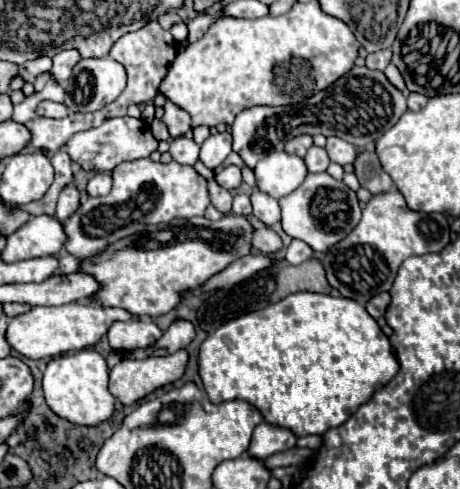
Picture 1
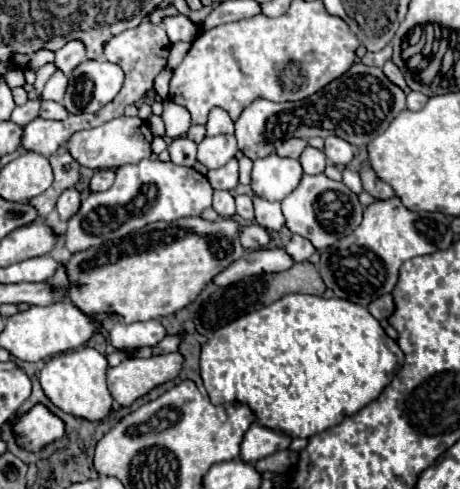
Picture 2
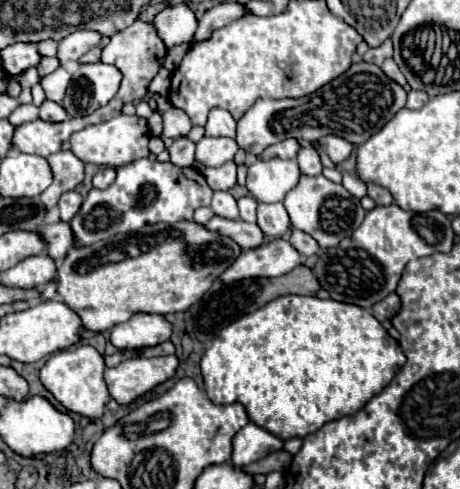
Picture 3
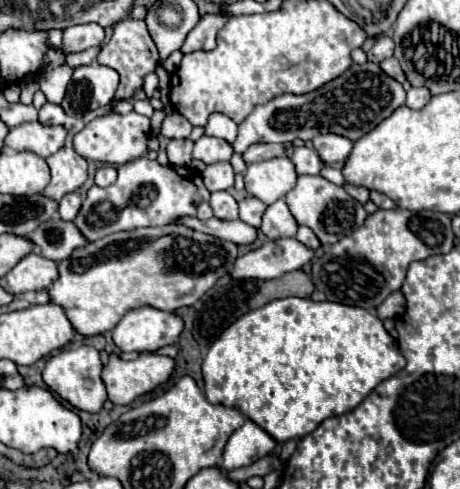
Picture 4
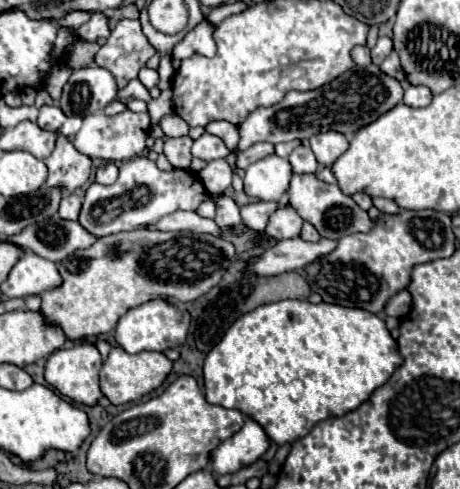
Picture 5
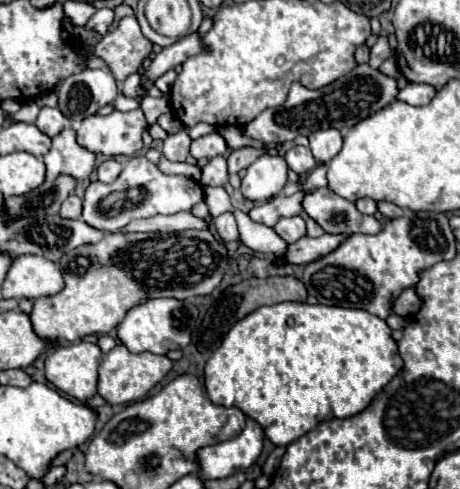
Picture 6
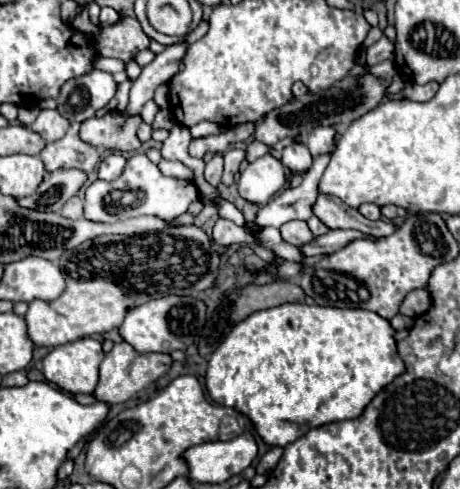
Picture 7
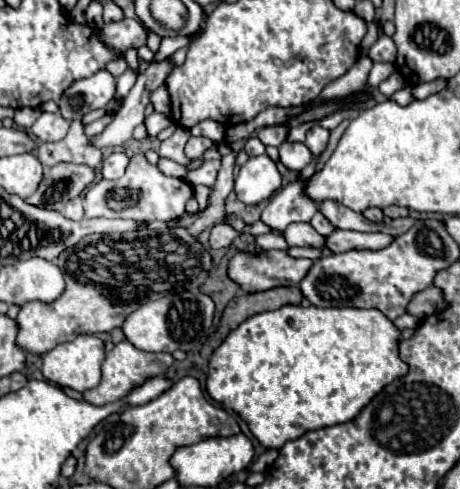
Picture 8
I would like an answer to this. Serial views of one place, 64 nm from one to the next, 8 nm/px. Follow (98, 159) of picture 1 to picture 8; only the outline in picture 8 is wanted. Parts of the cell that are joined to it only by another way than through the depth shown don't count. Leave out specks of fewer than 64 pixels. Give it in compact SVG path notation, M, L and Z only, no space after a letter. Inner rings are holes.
M106 114L106 116L102 116L100 120L96 120L96 122L90 122L86 128L84 128L84 132L86 132L86 136L88 138L92 138L92 136L96 136L96 134L100 134L108 124L110 124L110 120L112 120L112 116L110 114Z

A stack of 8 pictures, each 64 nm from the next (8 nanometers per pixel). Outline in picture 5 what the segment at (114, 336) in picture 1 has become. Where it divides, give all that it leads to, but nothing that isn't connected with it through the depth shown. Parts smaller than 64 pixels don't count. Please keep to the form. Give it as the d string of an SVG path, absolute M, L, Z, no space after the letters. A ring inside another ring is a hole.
M150 300L136 308L130 308L116 326L116 342L128 352L138 354L144 350L164 352L168 348L178 348L186 342L190 328L190 312L182 306L168 304L168 300Z

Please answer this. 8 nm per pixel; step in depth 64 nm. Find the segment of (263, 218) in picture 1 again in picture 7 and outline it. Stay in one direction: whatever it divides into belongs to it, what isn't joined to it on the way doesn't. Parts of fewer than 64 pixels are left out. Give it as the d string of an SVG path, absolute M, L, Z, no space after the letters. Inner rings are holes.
M292 220L292 222L284 224L280 228L280 232L282 232L282 238L294 246L304 246L314 240L314 234L310 232L308 224L302 220Z

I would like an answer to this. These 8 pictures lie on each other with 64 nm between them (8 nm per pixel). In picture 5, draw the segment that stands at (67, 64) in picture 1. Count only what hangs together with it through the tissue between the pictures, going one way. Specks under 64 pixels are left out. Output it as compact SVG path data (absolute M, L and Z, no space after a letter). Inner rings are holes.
M96 12L84 26L74 30L74 34L86 42L96 42L98 38L108 38L110 36L108 20L110 20L110 16L106 12Z

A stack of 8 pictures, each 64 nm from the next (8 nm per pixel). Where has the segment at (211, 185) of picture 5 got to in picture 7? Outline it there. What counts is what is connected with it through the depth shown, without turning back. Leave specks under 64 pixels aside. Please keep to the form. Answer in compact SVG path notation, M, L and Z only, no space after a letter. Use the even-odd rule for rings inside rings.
M216 154L208 164L206 164L206 170L204 170L204 180L212 186L218 186L220 184L220 178L222 178L222 166L224 166L224 160L220 154Z

